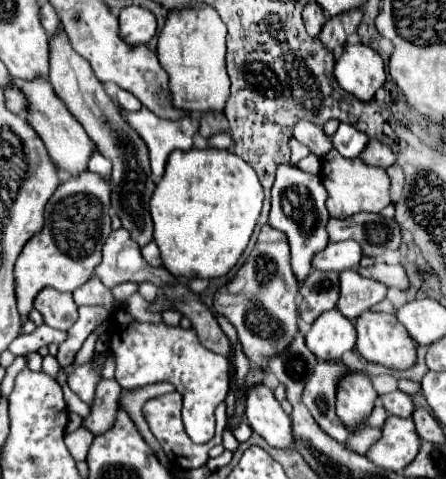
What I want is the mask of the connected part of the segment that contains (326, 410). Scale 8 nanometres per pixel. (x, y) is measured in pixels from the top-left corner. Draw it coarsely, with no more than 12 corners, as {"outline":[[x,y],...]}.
{"outline":[[318,363],[302,401],[334,441],[352,433],[336,415],[342,363]]}

